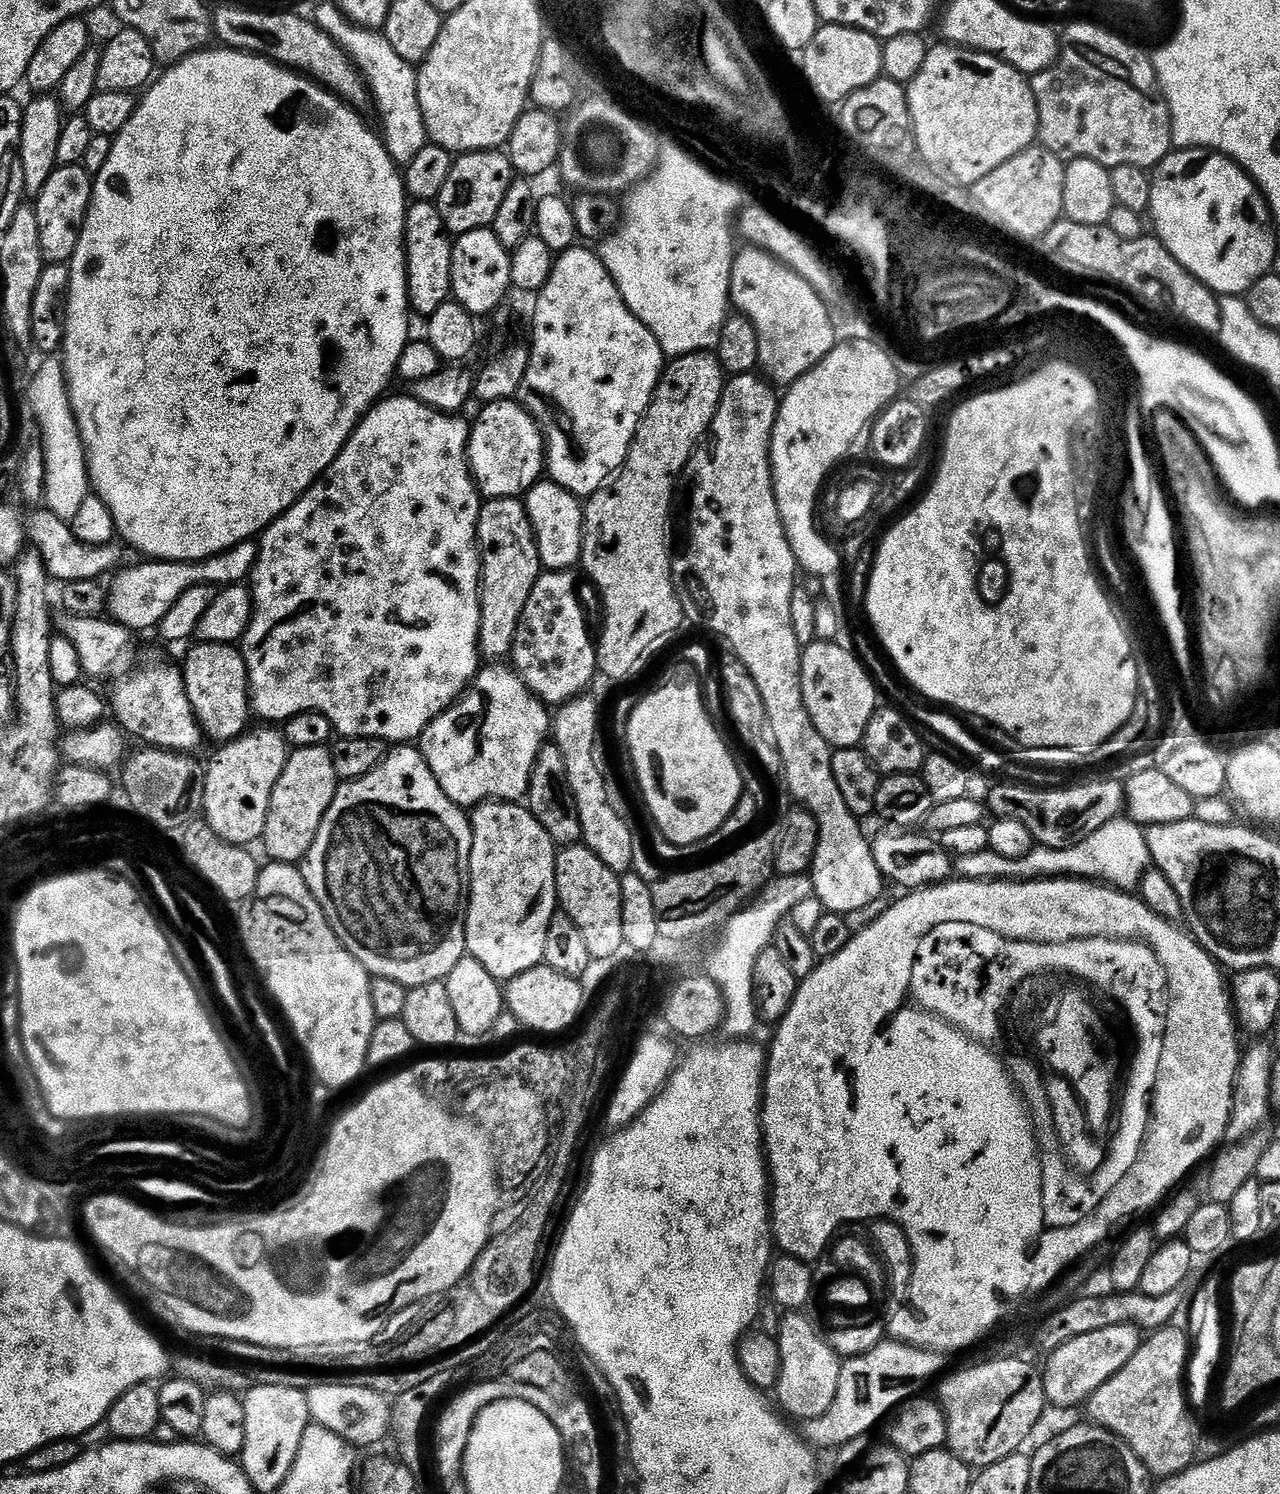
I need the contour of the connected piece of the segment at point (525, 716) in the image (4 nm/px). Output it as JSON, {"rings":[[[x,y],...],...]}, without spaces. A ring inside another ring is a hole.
{"rings":[[[496,662],[491,666],[481,667],[464,695],[452,707],[433,718],[424,727],[424,733],[418,737],[420,752],[430,766],[438,786],[442,786],[445,794],[465,810],[491,798],[516,802],[527,797],[528,783],[534,762],[538,758],[538,750],[542,750],[549,739],[550,729],[554,724],[549,705],[528,688],[527,682],[515,667],[503,668],[504,666],[503,663]]]}

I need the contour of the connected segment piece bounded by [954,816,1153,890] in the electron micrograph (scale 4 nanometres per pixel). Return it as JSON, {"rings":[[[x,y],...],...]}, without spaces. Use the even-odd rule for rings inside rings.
{"rings":[[[1119,816],[1106,826],[1087,833],[1067,848],[1036,846],[1018,859],[1008,859],[987,848],[978,853],[959,855],[954,868],[959,877],[969,880],[1033,879],[1037,876],[1067,874],[1073,877],[1095,878],[1120,889],[1130,890],[1139,885],[1141,878],[1149,871],[1152,861],[1152,851],[1145,829],[1129,817]]]}

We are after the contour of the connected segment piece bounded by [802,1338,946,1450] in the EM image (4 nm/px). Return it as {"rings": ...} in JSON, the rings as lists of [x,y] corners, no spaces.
{"rings":[[[893,1338],[881,1339],[879,1344],[860,1356],[847,1357],[840,1366],[838,1394],[834,1394],[834,1398],[830,1400],[830,1410],[826,1410],[826,1414],[818,1418],[803,1421],[804,1439],[817,1449],[836,1450],[851,1440],[865,1437],[897,1405],[917,1395],[921,1391],[920,1383],[923,1380],[935,1381],[945,1371],[944,1360],[945,1353]]]}

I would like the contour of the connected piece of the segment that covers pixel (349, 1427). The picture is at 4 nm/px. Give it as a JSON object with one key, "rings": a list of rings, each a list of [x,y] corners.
{"rings":[[[316,1384],[307,1389],[312,1420],[348,1439],[353,1445],[376,1444],[390,1432],[392,1409],[389,1397],[363,1384]]]}

